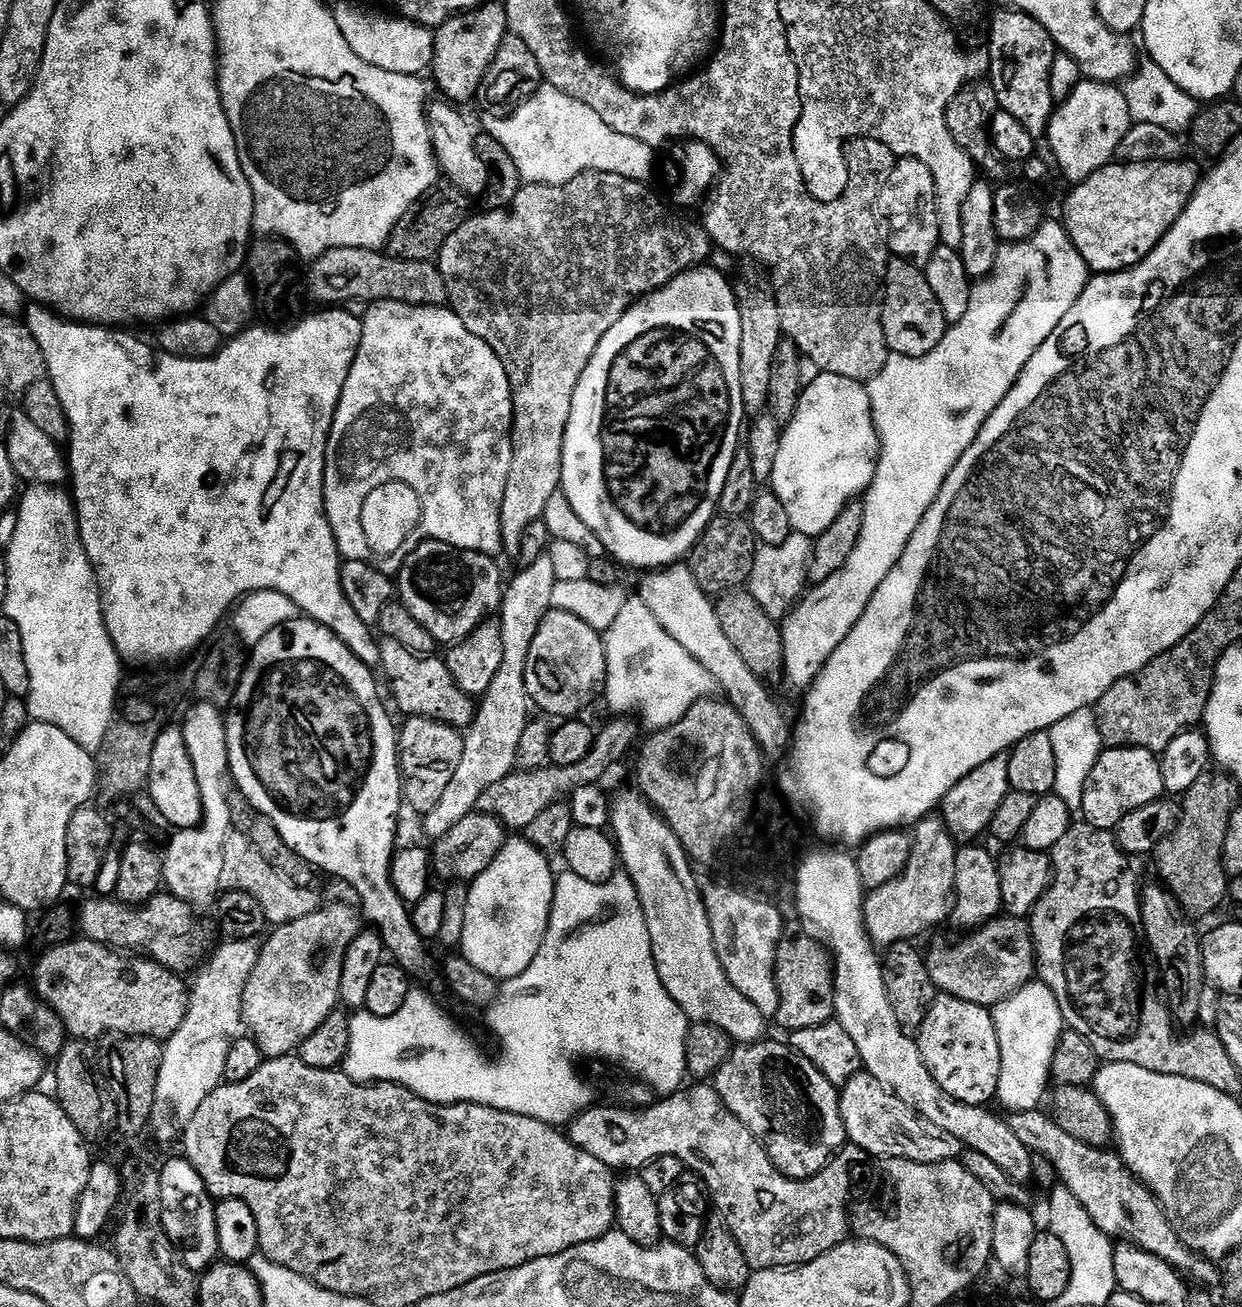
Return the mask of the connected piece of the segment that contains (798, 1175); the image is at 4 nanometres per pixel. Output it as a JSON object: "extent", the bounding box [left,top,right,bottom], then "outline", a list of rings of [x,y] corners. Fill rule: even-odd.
{"extent":[714,1038,848,1180],"outline":[[[768,1038],[763,1042],[733,1047],[730,1058],[726,1058],[724,1065],[716,1071],[714,1087],[724,1099],[724,1105],[764,1145],[772,1165],[791,1180],[808,1180],[818,1175],[848,1140],[846,1126],[842,1122],[837,1085],[831,1084],[813,1064],[806,1062],[806,1058],[799,1056],[787,1043],[775,1044]]]}

